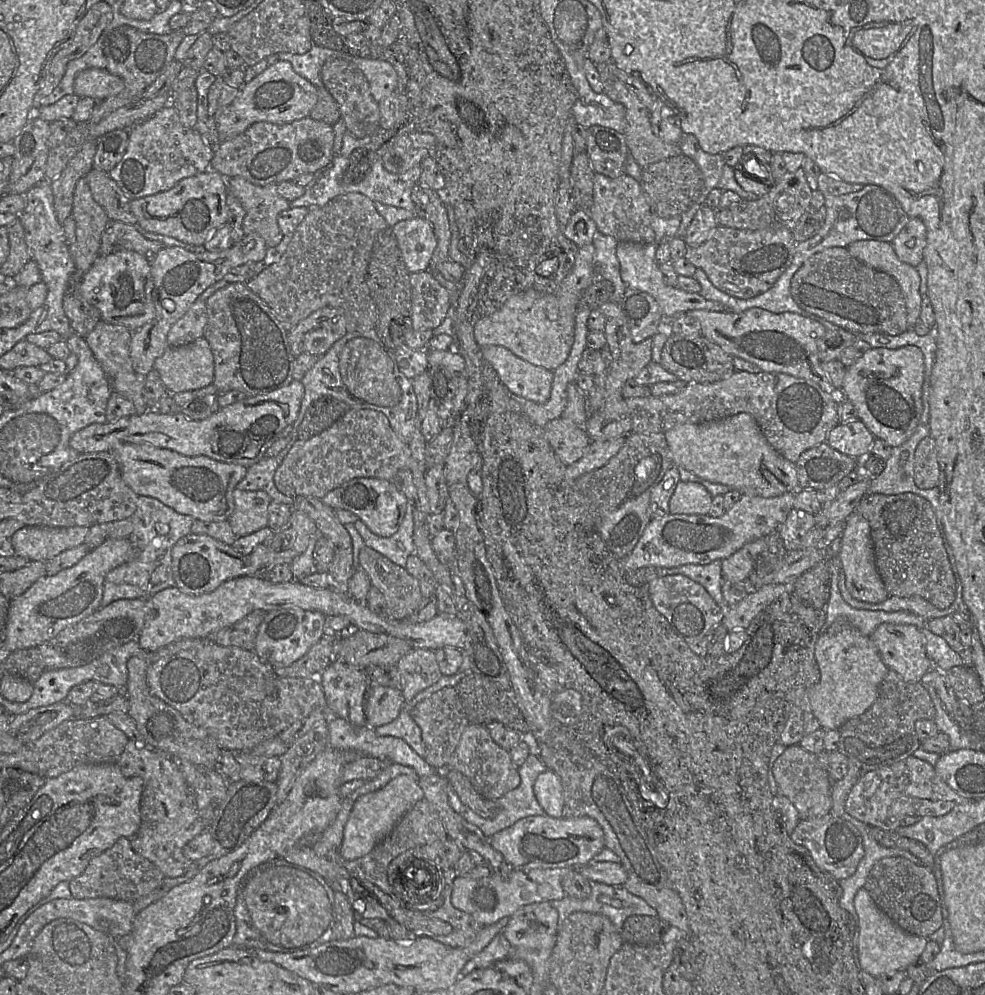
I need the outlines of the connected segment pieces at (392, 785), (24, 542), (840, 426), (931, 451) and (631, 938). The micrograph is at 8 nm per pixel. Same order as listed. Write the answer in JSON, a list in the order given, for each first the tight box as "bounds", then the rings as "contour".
[{"bounds":[339,775,424,861],"contour":[[[398,775],[384,787],[360,796],[354,803],[344,827],[343,840],[339,848],[341,857],[351,861],[368,854],[391,833],[402,816],[423,798],[424,791],[419,783],[407,775]]]},{"bounds":[12,526,89,562],"contour":[[[23,526],[12,536],[15,555],[46,562],[84,543],[89,527]]]},{"bounds":[826,421,874,460],"contour":[[[862,421],[839,422],[829,433],[826,443],[837,451],[863,460],[870,454],[874,435]]]},{"bounds":[914,436,940,489],"contour":[[[931,436],[922,439],[914,453],[914,482],[920,489],[938,487],[940,468],[935,441]]]},{"bounds":[620,915,673,946],"contour":[[[634,915],[629,916],[624,922],[620,930],[620,935],[624,941],[624,943],[640,945],[640,946],[648,946],[660,943],[661,936],[665,927],[673,926],[666,925],[663,921],[657,916],[648,916],[648,915]]]}]

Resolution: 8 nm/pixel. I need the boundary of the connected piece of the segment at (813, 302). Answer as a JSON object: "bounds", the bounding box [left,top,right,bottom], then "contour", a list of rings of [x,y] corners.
{"bounds":[790,247,908,335],"contour":[[[831,247],[806,260],[791,279],[790,291],[803,310],[856,335],[899,335],[908,328],[906,302],[898,282],[851,256],[845,247]]]}

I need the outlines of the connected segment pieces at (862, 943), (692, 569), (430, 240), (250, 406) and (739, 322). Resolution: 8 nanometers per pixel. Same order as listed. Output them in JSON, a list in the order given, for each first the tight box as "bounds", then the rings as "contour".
[{"bounds":[854,887,928,977],"contour":[[[865,887],[861,888],[854,899],[859,917],[858,956],[860,969],[874,977],[906,968],[915,960],[920,959],[928,938],[909,934],[890,919],[873,901]]]},{"bounds":[657,561,728,612],"contour":[[[714,561],[708,565],[686,564],[673,568],[657,568],[659,577],[681,574],[703,586],[714,601],[726,612],[728,607],[725,603],[722,584],[724,577],[722,575],[722,561]]]},{"bounds":[393,216,438,273],"contour":[[[420,216],[400,221],[393,227],[399,248],[410,273],[430,270],[438,245],[433,226]]]},{"bounds":[69,380,304,466],"contour":[[[300,380],[267,393],[244,399],[219,408],[203,420],[192,420],[181,411],[163,414],[149,409],[144,414],[125,416],[114,422],[94,423],[75,432],[69,441],[78,453],[111,452],[120,443],[148,443],[176,451],[185,456],[208,456],[214,460],[252,466],[265,456],[266,450],[280,437],[282,430],[297,419],[304,386]]]},{"bounds":[685,308,841,398],"contour":[[[761,308],[740,313],[692,310],[685,315],[697,319],[702,326],[702,335],[733,357],[749,361],[763,372],[784,373],[812,381],[826,393],[841,398],[841,390],[833,386],[821,367],[818,341],[827,329],[818,321],[792,312],[775,314]]]}]

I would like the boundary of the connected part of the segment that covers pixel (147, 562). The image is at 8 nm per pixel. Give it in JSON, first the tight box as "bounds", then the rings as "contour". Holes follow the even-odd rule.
{"bounds":[106,496,196,596],"contour":[[[138,496],[136,510],[130,519],[133,523],[133,531],[129,536],[129,540],[135,550],[135,558],[112,569],[106,575],[106,581],[114,584],[134,585],[149,596],[163,589],[174,587],[175,583],[171,567],[172,549],[181,538],[191,533],[192,524],[196,519],[190,515],[180,514],[158,499],[149,496]],[[157,523],[167,524],[170,527],[169,532],[166,535],[158,534],[155,528]],[[160,565],[167,567],[168,578],[163,583],[151,585],[151,574]]]}

